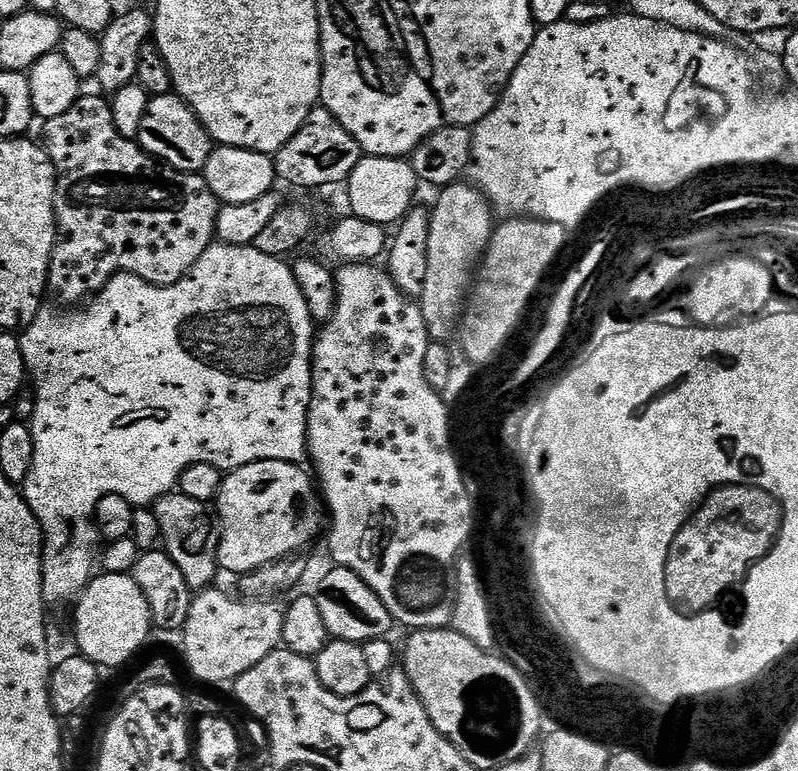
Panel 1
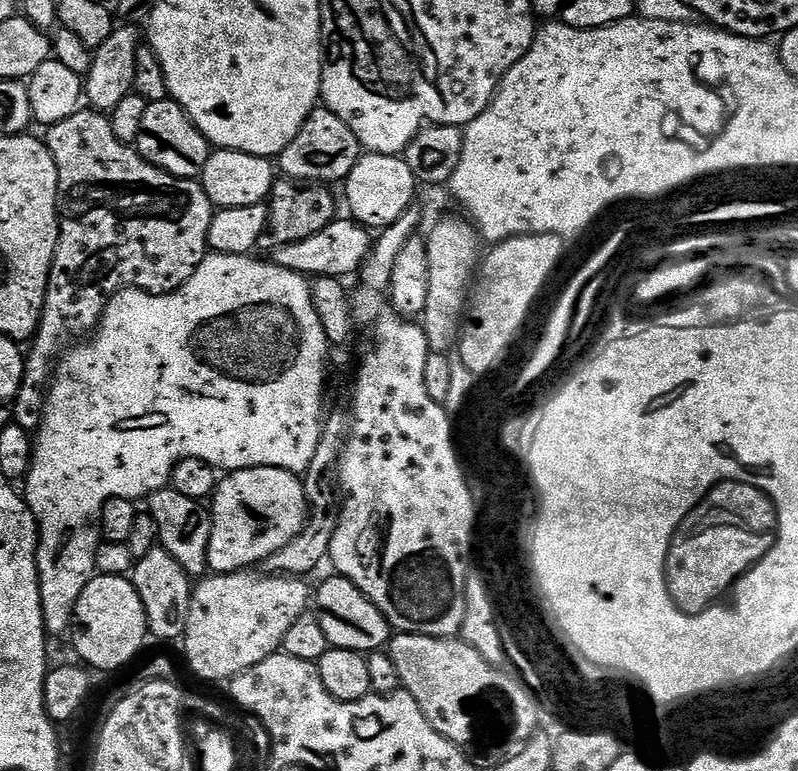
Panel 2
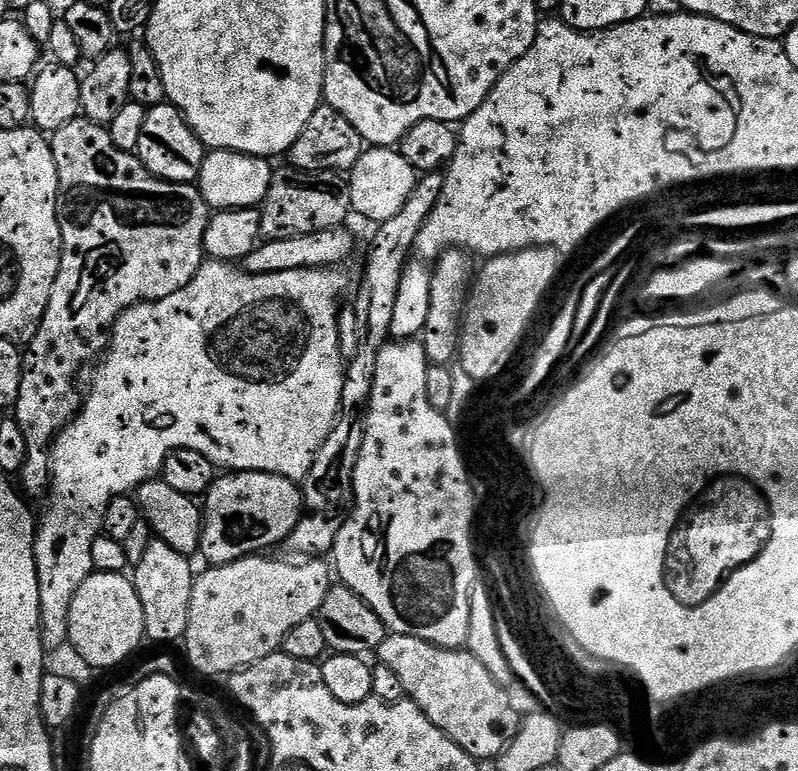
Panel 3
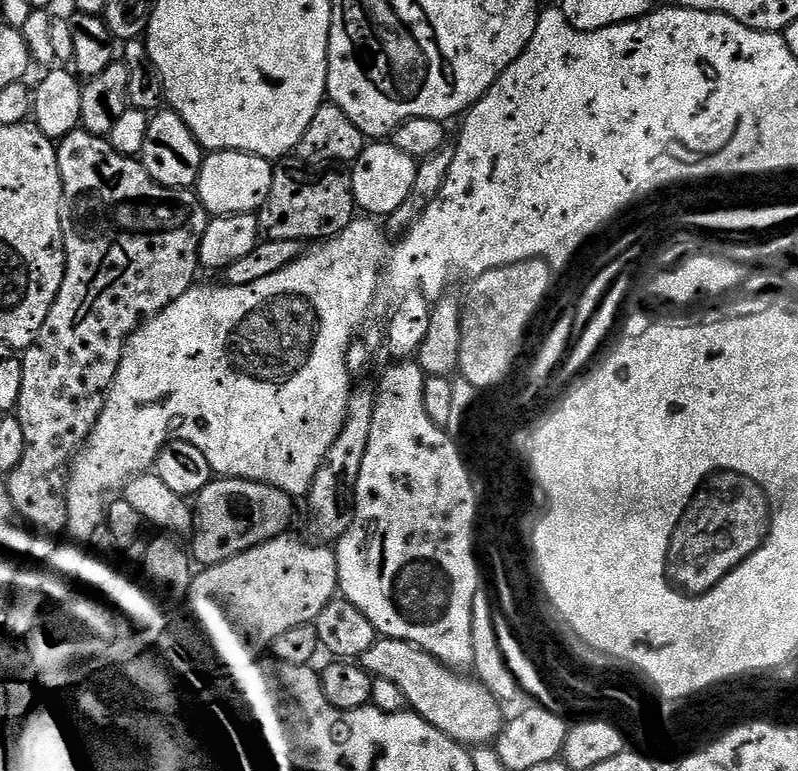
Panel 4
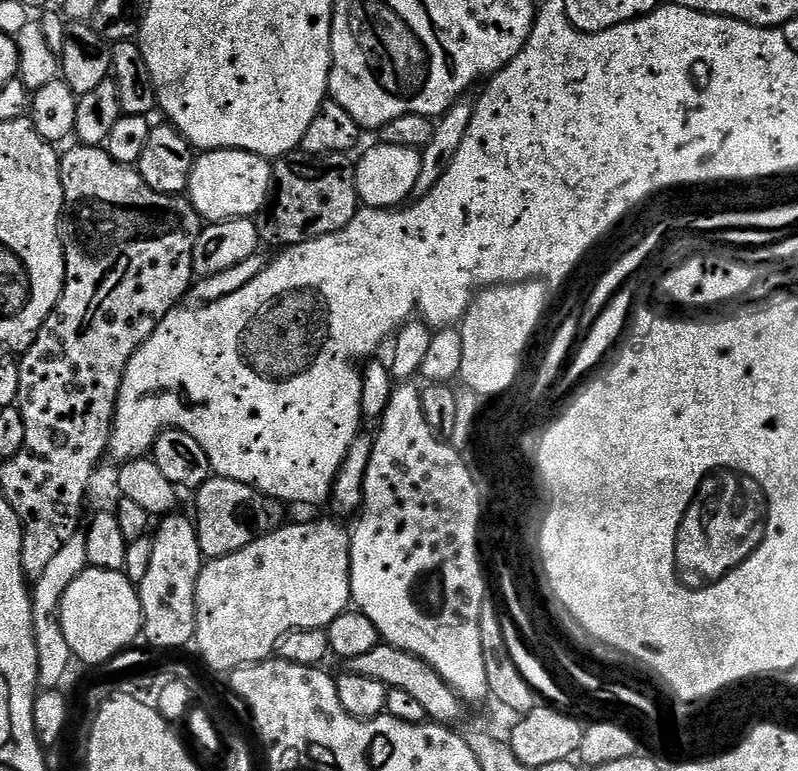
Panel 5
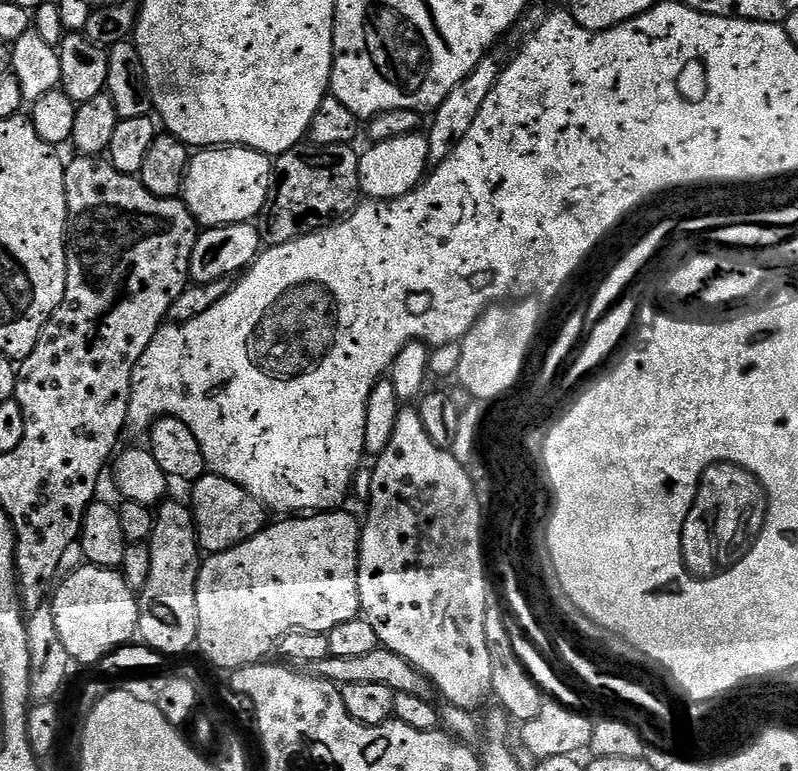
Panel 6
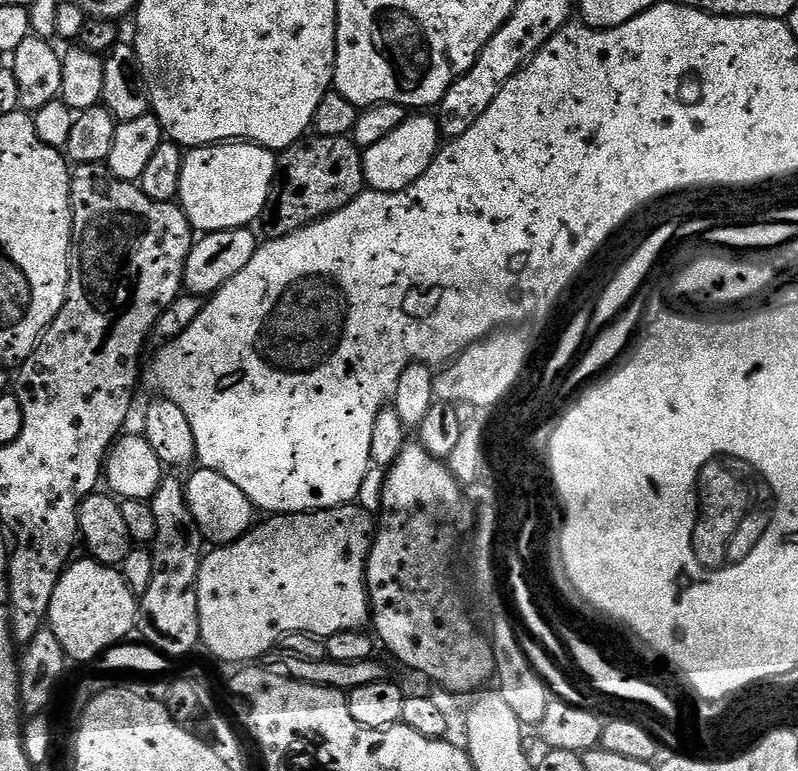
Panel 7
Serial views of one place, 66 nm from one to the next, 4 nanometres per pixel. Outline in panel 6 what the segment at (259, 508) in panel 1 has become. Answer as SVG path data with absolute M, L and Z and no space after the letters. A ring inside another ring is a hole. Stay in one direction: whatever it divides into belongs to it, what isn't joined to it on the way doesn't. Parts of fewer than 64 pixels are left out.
M205 474L191 485L190 507L196 520L196 538L205 553L225 552L258 534L270 520L269 509L242 486L215 474Z

